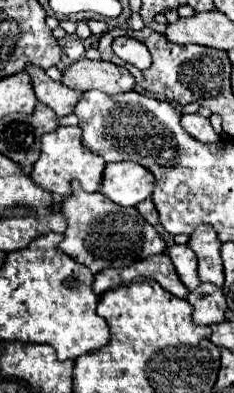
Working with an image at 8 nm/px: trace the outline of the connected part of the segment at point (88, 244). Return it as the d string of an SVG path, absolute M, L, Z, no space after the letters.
M73 183L73 195L59 203L59 211L67 219L65 239L59 243L59 249L73 261L89 267L91 273L99 273L107 267L127 267L139 259L165 251L165 241L153 225L141 219L135 207L115 205L103 193L85 193L79 183Z

